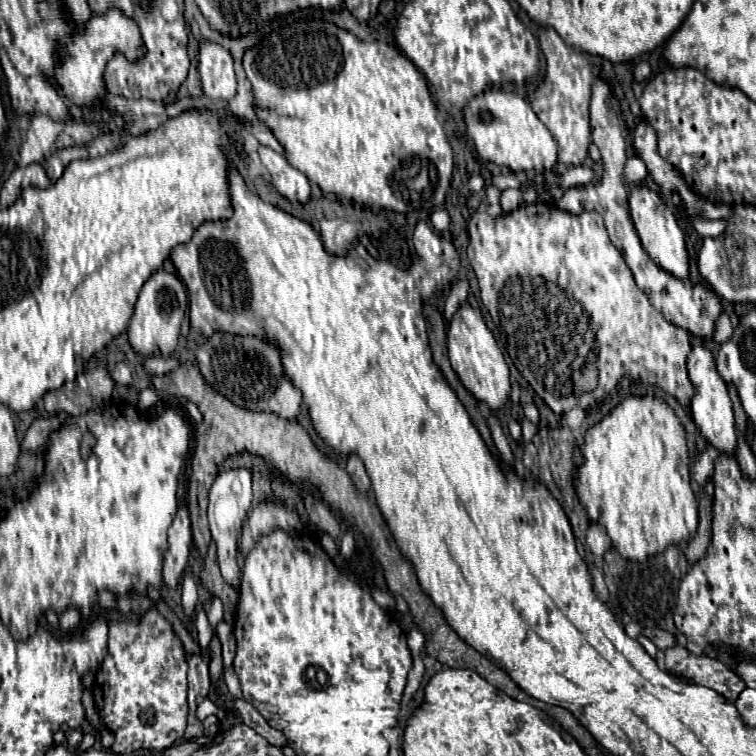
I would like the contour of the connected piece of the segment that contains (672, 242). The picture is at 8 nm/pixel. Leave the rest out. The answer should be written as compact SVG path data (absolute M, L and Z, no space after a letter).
M635 185L635 187L629 191L627 207L629 207L629 213L631 213L631 221L633 221L633 225L635 225L635 231L639 233L641 245L643 245L643 249L647 251L647 255L649 255L661 269L665 269L667 273L671 273L673 277L687 281L687 277L689 277L689 263L687 263L685 237L683 237L683 231L681 231L679 225L677 225L675 215L673 215L671 209L665 205L663 197L661 197L657 191L645 187L645 185Z

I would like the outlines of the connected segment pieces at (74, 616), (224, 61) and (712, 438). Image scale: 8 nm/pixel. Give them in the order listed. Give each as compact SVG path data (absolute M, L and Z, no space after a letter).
M68 608L60 615L59 620L62 629L68 628L69 631L73 631L75 626L77 627L78 623L81 622L81 616L77 610Z
M203 41L199 47L199 75L205 95L215 103L227 103L235 97L233 59L227 49L213 41Z
M695 345L687 357L687 373L691 377L695 395L691 399L691 413L695 419L695 425L699 427L699 431L703 433L703 437L719 451L725 453L733 453L737 447L737 437L735 437L735 417L733 417L733 409L731 409L731 399L727 393L727 385L725 381L719 377L719 371L715 367L715 359L711 355L711 351L703 345Z

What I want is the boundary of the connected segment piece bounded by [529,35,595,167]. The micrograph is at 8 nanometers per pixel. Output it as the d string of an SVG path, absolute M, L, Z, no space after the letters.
M545 35L543 41L545 41L543 55L547 59L547 71L543 81L529 95L529 103L537 113L537 117L547 125L547 129L555 137L559 163L575 167L581 165L589 155L589 143L591 143L589 99L591 99L591 83L595 81L595 77L591 73L587 59L577 49L567 45L567 53L551 53L553 39L549 41L549 35Z

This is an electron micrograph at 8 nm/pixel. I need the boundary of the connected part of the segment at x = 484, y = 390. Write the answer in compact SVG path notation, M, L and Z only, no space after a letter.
M461 305L455 315L449 321L447 329L447 349L449 349L449 361L463 385L475 395L475 399L487 403L493 411L501 409L509 397L509 367L503 359L503 353L499 351L493 333L487 329L483 317L479 311L475 311L471 305Z

